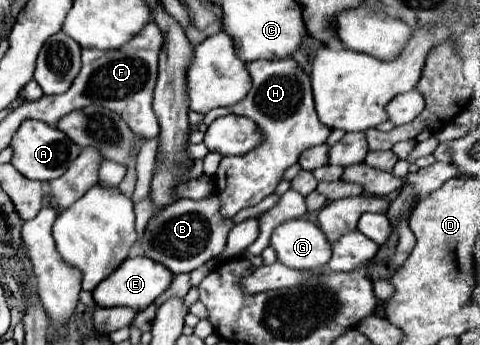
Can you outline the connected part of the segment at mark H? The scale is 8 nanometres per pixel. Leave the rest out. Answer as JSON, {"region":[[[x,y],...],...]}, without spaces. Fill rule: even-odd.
{"region":[[[294,59],[252,61],[246,67],[252,75],[252,89],[240,103],[232,107],[232,111],[236,115],[250,117],[266,133],[266,141],[246,155],[222,157],[214,175],[216,193],[222,203],[222,217],[234,217],[240,209],[256,205],[266,195],[274,193],[282,173],[298,161],[300,153],[308,147],[322,145],[330,135],[330,129],[318,121],[310,77]]]}

